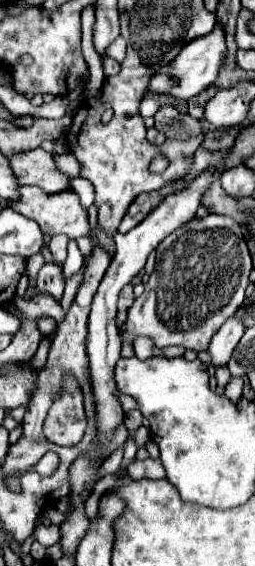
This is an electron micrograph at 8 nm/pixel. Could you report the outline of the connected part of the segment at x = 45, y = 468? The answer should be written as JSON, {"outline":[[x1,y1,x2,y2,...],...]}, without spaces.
{"outline":[[47,452,34,466,34,470,41,475,50,476,58,466,59,458,54,452]]}

